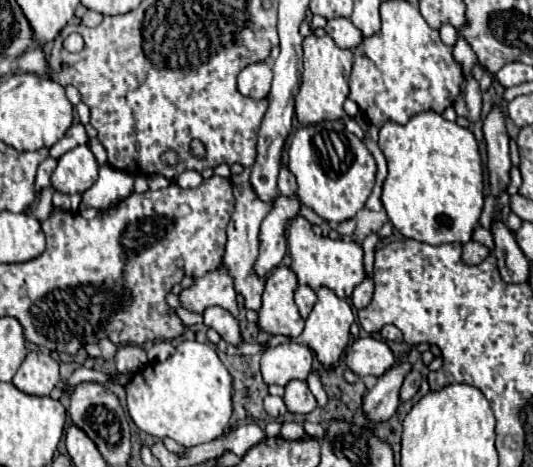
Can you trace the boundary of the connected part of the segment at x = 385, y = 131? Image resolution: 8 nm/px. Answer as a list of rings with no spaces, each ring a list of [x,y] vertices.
[[[423,112],[419,116],[413,116],[405,126],[387,122],[379,130],[379,146],[389,166],[381,200],[385,200],[383,206],[395,230],[401,232],[405,238],[413,238],[431,246],[449,242],[467,244],[473,230],[479,226],[479,216],[485,202],[481,154],[473,132],[457,126],[455,122],[447,122],[441,114]]]

